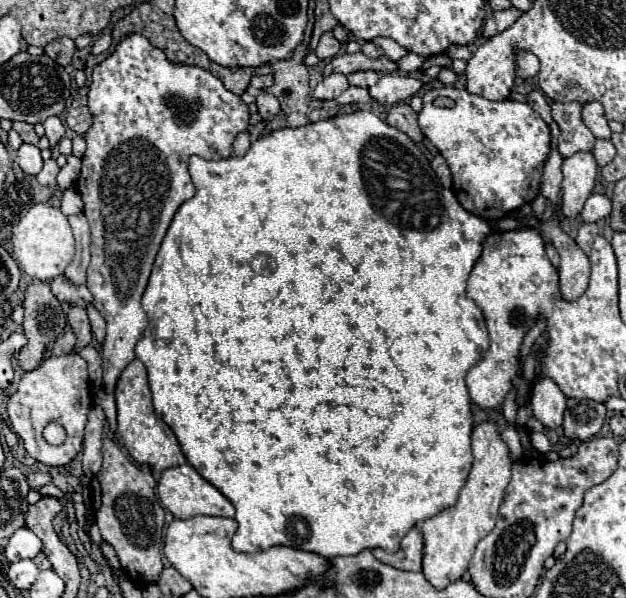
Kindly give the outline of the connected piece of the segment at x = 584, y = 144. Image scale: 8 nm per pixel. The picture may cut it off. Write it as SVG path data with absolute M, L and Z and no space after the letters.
M552 103L552 117L560 127L558 151L562 157L570 157L578 151L592 151L596 137L582 121L580 103Z

